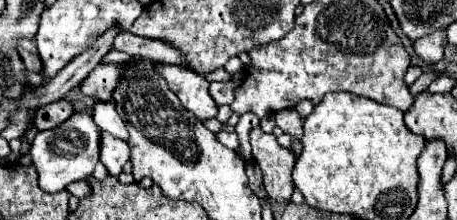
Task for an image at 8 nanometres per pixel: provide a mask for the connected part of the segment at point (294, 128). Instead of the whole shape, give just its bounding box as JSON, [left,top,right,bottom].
[275,108,303,154]

